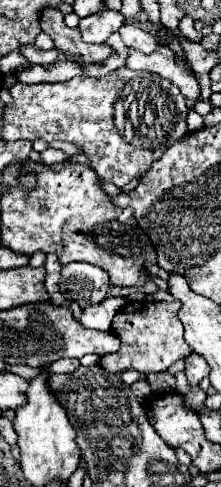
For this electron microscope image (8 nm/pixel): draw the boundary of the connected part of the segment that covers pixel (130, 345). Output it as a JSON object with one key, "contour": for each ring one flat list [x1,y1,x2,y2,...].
{"contour":[[129,301,115,317,111,331,121,339,123,347,115,355,105,355,97,363,107,373,123,373,135,369,143,375,169,369,171,363,189,355,189,345,183,339,183,325,177,317,179,301,155,303,155,301]]}

